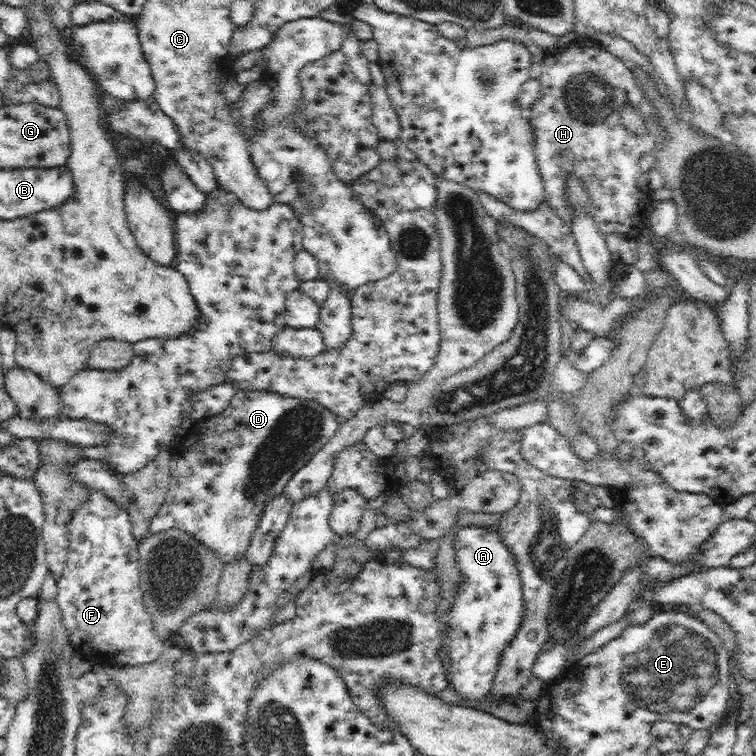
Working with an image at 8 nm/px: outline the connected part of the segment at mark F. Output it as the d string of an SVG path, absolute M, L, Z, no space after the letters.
M92 490L90 496L71 512L68 527L69 546L67 565L57 581L57 597L62 622L70 637L75 654L79 653L92 665L108 667L117 664L143 665L155 661L164 650L164 640L158 636L152 615L144 604L140 586L139 544L132 535L128 511L122 509L100 490Z

